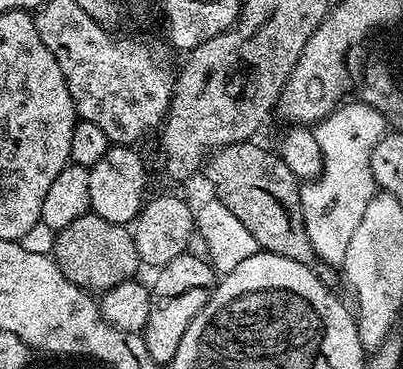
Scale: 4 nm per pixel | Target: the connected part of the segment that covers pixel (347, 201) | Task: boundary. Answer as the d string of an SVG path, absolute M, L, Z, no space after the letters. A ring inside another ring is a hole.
M360 100L348 102L338 105L337 109L331 111L322 122L316 123L312 127L313 138L321 149L321 173L300 187L303 224L307 228L307 236L311 238L311 244L315 248L318 259L330 264L343 262L347 244L350 243L351 236L354 235L355 228L358 227L363 212L374 195L372 189L361 189L364 186L372 187L374 185L369 157L375 144L379 144L379 140L387 133L385 118L375 108Z

